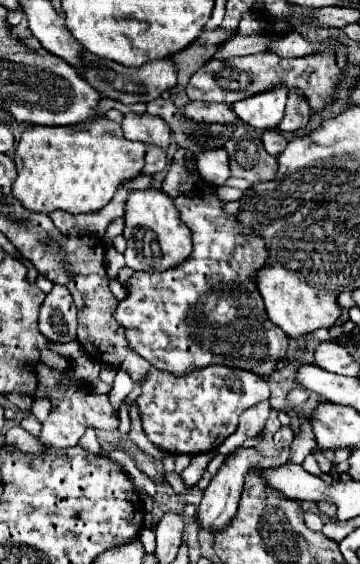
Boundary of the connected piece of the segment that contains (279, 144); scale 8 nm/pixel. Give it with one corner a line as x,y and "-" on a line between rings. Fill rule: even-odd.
269,129
269,131
265,131
265,133
261,135
261,141
263,141
265,151
267,151
269,155
273,155
273,157
277,157
277,155
287,147
287,141
285,141
283,133
277,131
277,129

